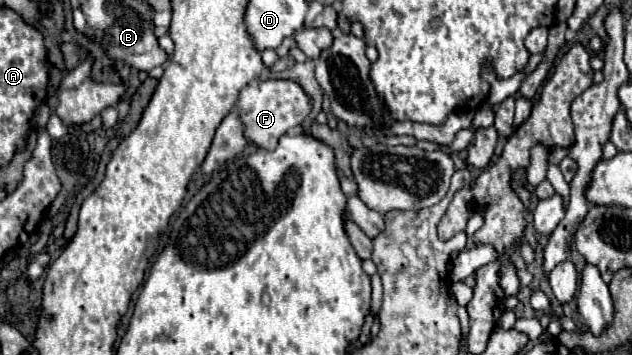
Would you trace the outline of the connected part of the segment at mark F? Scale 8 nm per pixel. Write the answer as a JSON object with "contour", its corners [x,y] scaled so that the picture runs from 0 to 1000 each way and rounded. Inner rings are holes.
{"contour":[[[419,225],[394,237],[381,248],[375,276],[375,321],[384,344],[384,377],[391,400],[419,423],[435,423],[441,383],[448,383],[457,361],[473,355],[486,332],[489,310],[492,276],[464,225]]]}

